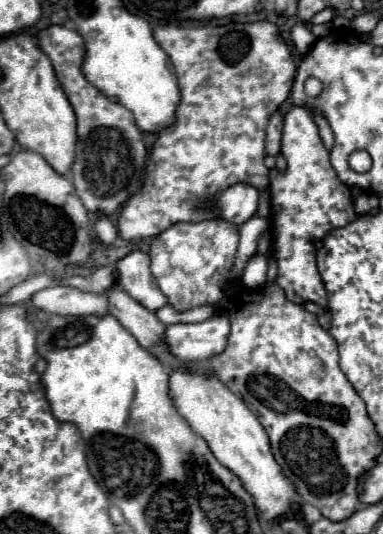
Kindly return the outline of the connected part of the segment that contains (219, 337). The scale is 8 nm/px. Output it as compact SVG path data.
M215 314L201 324L173 324L167 326L165 340L181 360L187 362L207 362L209 358L221 354L229 338L229 316Z

